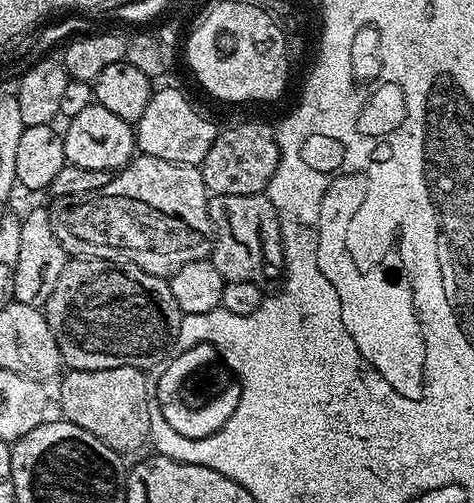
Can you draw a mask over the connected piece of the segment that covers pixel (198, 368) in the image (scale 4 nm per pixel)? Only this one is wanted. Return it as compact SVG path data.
M194 345L175 352L165 365L166 370L157 374L158 402L164 419L177 433L200 439L228 423L236 403L240 403L242 383L214 346Z

